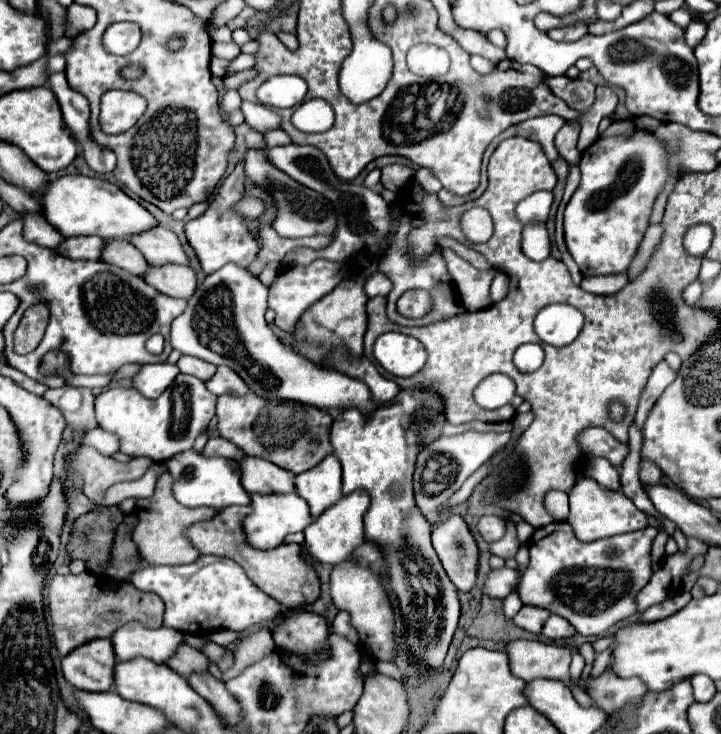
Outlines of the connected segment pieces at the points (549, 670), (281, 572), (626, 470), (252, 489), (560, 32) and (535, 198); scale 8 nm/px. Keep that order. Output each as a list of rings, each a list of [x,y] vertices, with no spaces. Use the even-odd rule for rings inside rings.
[[[515,640],[507,644],[507,654],[511,660],[511,672],[525,682],[537,678],[569,682],[571,654],[565,646],[537,640]]]
[[[229,506],[221,510],[213,520],[197,522],[187,530],[189,540],[201,554],[213,554],[213,556],[223,556],[235,560],[261,588],[265,594],[271,598],[279,600],[285,610],[299,610],[311,606],[321,592],[321,582],[315,572],[315,568],[303,558],[303,548],[299,544],[281,544],[273,550],[257,550],[249,542],[245,542],[245,532],[241,528],[241,520],[251,512],[251,506]]]
[[[635,422],[629,428],[629,446],[629,454],[620,471],[623,493],[633,501],[637,508],[659,519],[659,512],[655,509],[639,480],[642,433]]]
[[[247,456],[245,460],[239,462],[241,468],[241,482],[243,488],[249,494],[291,494],[295,492],[295,476],[277,464],[263,460],[263,458],[253,458]]]
[[[581,22],[573,24],[573,26],[567,26],[567,28],[549,30],[549,36],[553,40],[561,40],[561,42],[575,42],[575,40],[579,40],[585,34],[587,34],[587,24],[581,24]]]
[[[535,192],[535,194],[527,196],[515,208],[519,222],[523,226],[525,224],[545,224],[547,216],[549,216],[551,202],[553,202],[553,194],[551,192]]]

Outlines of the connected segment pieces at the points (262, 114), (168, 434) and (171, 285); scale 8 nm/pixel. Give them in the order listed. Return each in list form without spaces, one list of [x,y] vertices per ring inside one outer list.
[[[243,102],[241,108],[243,108],[247,124],[253,130],[257,130],[259,134],[267,134],[271,130],[279,130],[281,128],[281,118],[273,110],[267,110],[263,104]]]
[[[179,374],[181,378],[175,380],[175,384],[171,384],[157,400],[147,400],[145,396],[141,396],[135,388],[109,388],[103,394],[99,394],[95,398],[95,416],[97,422],[103,430],[113,432],[119,436],[121,440],[121,452],[131,454],[131,456],[145,456],[151,458],[155,462],[165,462],[169,458],[173,458],[179,452],[185,452],[193,446],[193,440],[207,430],[211,418],[215,416],[215,400],[217,396],[213,396],[213,392],[209,392],[205,388],[205,382],[195,378],[195,376],[187,376],[187,374]]]
[[[169,264],[163,268],[151,266],[143,278],[147,284],[155,286],[159,292],[173,296],[173,298],[183,298],[183,300],[193,296],[197,288],[195,272],[191,268],[177,266],[177,264]]]

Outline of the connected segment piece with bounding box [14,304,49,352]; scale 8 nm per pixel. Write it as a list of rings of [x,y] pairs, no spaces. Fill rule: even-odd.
[[[37,304],[37,306],[31,306],[21,322],[19,322],[19,328],[15,330],[15,336],[22,336],[22,339],[29,339],[29,352],[33,352],[33,348],[39,346],[43,334],[45,334],[45,328],[47,328],[47,322],[49,322],[49,310],[45,304]]]

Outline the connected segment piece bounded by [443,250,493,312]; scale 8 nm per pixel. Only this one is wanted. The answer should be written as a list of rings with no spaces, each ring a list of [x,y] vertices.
[[[453,250],[443,252],[447,260],[447,270],[453,276],[457,290],[461,294],[461,300],[469,312],[479,312],[491,306],[489,286],[493,276],[487,276],[485,272],[473,268],[467,260],[459,258]]]

